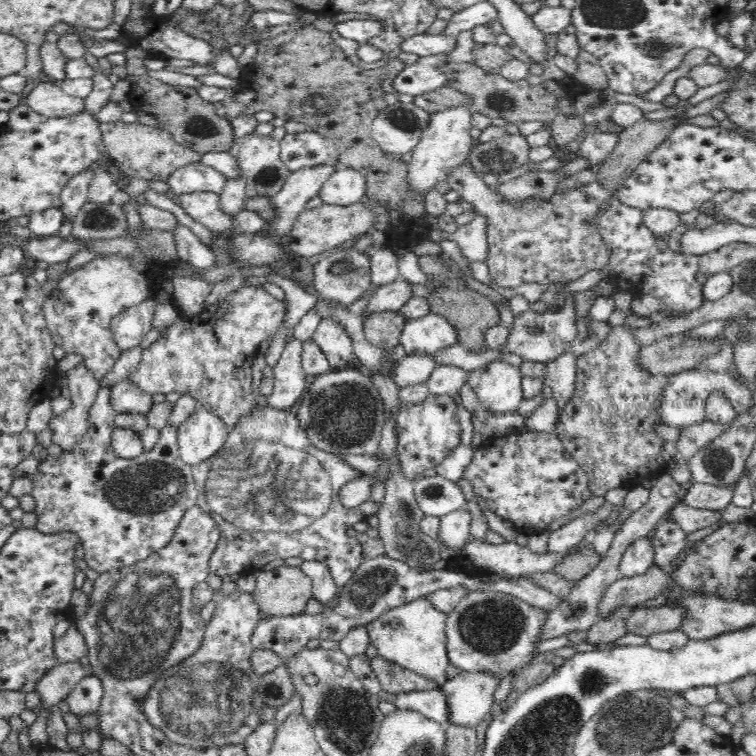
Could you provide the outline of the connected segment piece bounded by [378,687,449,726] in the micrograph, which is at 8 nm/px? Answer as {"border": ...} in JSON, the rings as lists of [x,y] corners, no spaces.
{"border":[[[441,687],[432,688],[432,690],[414,690],[414,692],[402,694],[390,694],[382,689],[378,695],[381,700],[392,702],[397,708],[414,710],[430,720],[435,720],[438,724],[448,725],[447,696]]]}

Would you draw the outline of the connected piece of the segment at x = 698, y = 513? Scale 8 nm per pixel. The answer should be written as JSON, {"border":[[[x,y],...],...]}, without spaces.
{"border":[[[682,499],[671,510],[669,519],[674,520],[687,534],[712,526],[720,520],[723,511],[712,511],[687,506]]]}

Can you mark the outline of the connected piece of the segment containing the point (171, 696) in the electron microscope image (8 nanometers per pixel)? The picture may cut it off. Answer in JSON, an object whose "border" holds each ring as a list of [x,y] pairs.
{"border":[[[236,589],[224,599],[217,600],[217,607],[206,631],[202,646],[186,660],[164,671],[143,700],[142,710],[146,720],[176,744],[184,744],[196,749],[225,747],[228,744],[244,744],[246,738],[262,724],[262,710],[265,704],[262,695],[255,692],[255,684],[260,675],[252,669],[250,656],[255,651],[252,636],[261,619],[258,603],[252,593]]]}

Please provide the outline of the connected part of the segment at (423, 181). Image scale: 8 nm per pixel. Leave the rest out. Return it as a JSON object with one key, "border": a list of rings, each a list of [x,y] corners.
{"border":[[[452,106],[430,114],[428,128],[424,130],[422,140],[419,140],[412,152],[412,162],[407,172],[407,182],[414,194],[426,194],[438,182],[446,182],[450,172],[466,163],[473,150],[472,136],[475,134],[471,128],[471,120],[472,112],[468,106]]]}

